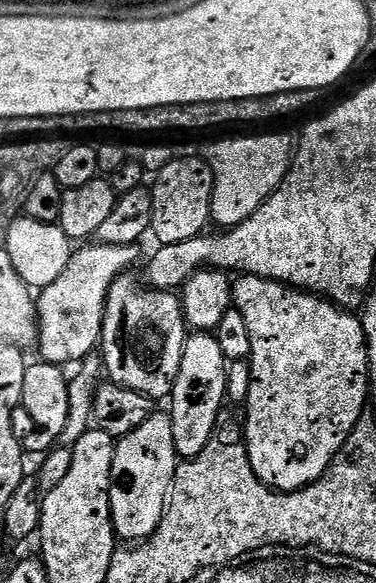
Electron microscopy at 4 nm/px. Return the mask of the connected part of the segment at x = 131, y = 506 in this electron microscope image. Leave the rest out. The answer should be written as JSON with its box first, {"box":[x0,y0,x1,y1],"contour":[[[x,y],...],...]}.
{"box":[110,411,177,543],"contour":[[[153,411],[142,427],[117,440],[110,475],[110,511],[112,527],[121,542],[139,543],[154,535],[168,504],[177,464],[174,427],[167,412]]]}

